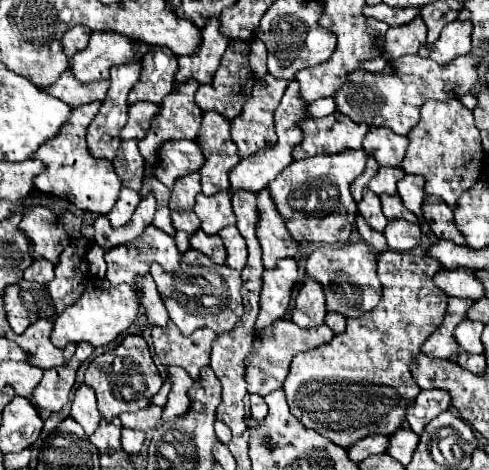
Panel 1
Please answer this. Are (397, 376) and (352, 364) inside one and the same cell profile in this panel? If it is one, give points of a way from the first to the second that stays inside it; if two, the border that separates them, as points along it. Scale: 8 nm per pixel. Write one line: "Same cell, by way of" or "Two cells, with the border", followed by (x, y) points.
Same cell, by way of (391, 374)

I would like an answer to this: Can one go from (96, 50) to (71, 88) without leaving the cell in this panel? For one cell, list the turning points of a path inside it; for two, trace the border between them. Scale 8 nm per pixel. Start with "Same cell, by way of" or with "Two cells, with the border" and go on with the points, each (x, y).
Two cells, with the border (69, 68), (71, 70), (71, 73), (73, 74), (73, 77), (77, 78), (77, 81), (80, 81), (81, 83), (89, 84), (105, 79), (110, 80)

